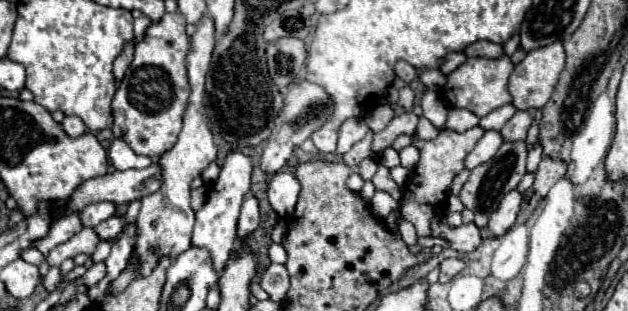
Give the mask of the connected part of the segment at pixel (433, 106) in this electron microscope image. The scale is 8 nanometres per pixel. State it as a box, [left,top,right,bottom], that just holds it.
[422,92,448,130]

